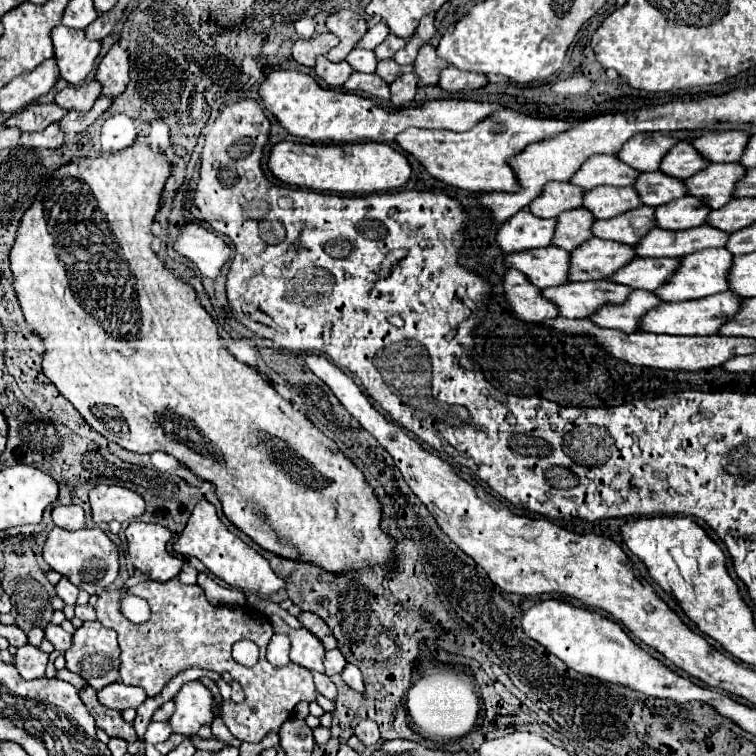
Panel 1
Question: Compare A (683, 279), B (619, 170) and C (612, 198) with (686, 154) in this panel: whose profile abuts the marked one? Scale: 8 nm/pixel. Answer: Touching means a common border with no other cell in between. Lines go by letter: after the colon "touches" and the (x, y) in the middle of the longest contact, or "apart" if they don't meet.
A: apart
B: apart
C: apart

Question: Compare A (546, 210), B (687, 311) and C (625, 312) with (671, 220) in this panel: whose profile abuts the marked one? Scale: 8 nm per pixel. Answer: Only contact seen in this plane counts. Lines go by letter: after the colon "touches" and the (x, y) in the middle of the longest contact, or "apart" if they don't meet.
A: apart
B: apart
C: apart

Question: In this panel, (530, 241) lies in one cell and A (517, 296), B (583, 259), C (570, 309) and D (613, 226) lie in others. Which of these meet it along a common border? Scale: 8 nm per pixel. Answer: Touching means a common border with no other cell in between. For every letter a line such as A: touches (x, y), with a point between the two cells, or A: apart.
A: apart
B: apart
C: apart
D: apart

